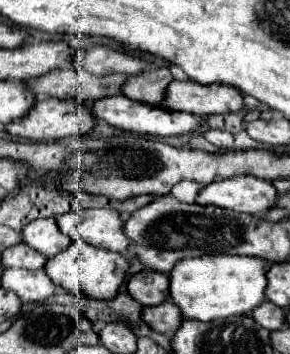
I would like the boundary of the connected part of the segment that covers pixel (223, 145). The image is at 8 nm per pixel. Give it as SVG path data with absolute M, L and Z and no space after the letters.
M207 131L205 137L221 151L231 151L233 149L233 135L227 131Z

